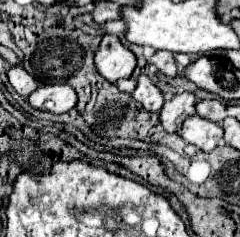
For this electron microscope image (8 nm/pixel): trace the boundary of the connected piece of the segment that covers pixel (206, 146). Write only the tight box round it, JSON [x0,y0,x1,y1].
[180,115,222,151]

